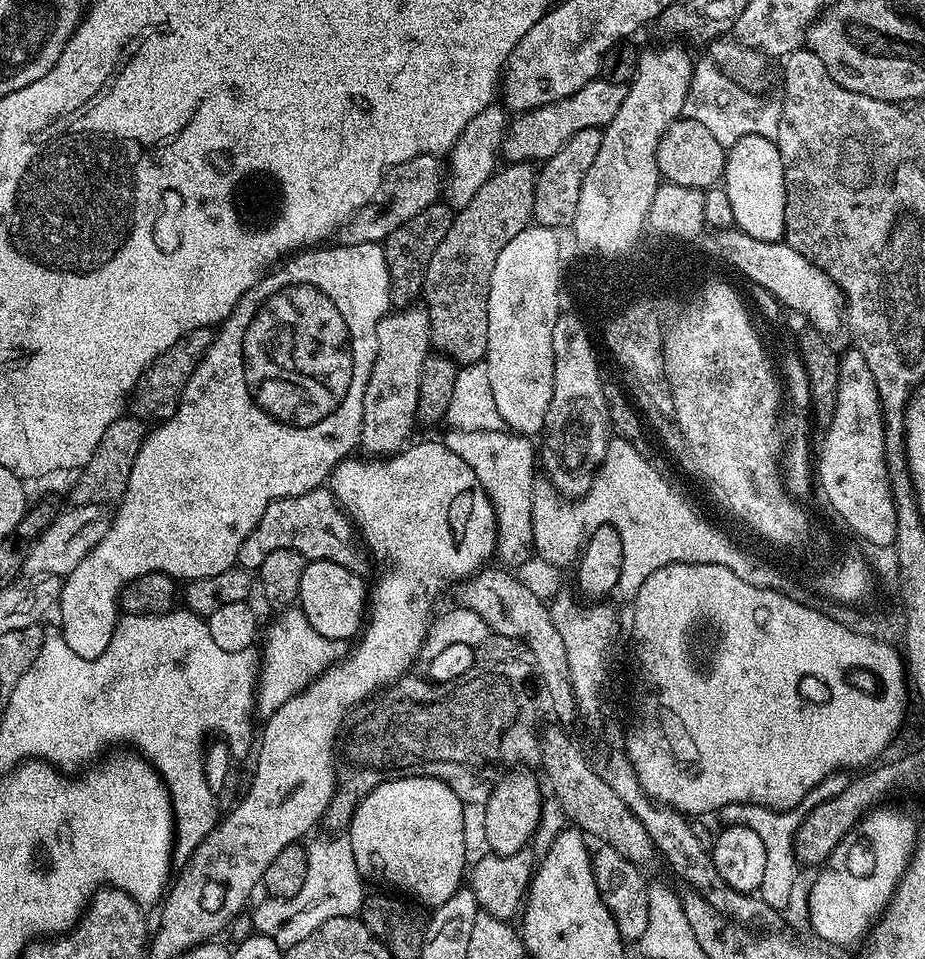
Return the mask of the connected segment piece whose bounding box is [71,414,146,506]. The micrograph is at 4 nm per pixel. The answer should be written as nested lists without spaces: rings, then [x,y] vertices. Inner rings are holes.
[[[122,414],[110,426],[106,426],[106,434],[102,434],[102,442],[98,442],[98,450],[88,457],[88,463],[83,465],[80,477],[72,488],[73,505],[102,504],[115,505],[124,497],[130,482],[130,470],[134,470],[134,458],[138,458],[138,450],[146,435],[145,421],[139,416]]]

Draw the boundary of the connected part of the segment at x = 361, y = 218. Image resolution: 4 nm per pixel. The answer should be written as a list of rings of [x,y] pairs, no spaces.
[[[415,156],[398,166],[388,169],[384,181],[378,186],[374,198],[356,211],[352,219],[344,223],[338,233],[342,244],[380,244],[402,222],[410,222],[414,214],[422,214],[426,206],[437,203],[442,196],[442,185],[446,179],[442,164],[435,156]]]

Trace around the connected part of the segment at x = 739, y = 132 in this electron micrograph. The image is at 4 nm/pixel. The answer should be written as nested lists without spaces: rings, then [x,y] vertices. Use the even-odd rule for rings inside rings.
[[[697,63],[692,74],[689,92],[686,94],[683,119],[702,122],[702,126],[706,126],[706,130],[710,130],[710,134],[714,134],[714,138],[718,138],[718,142],[726,150],[750,134],[776,137],[780,125],[781,101],[779,99],[763,100],[752,92],[755,91],[747,90],[737,84],[731,76],[721,72],[715,64]]]

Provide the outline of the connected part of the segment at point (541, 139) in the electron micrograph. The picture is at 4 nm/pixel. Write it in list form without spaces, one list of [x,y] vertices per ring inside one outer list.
[[[597,78],[586,82],[586,86],[570,94],[570,98],[562,98],[541,108],[519,113],[508,125],[502,145],[503,159],[505,156],[505,161],[514,164],[548,160],[554,154],[558,154],[558,150],[562,150],[562,146],[566,146],[566,142],[570,142],[574,134],[578,134],[578,130],[603,129],[609,124],[618,113],[618,108],[622,106],[625,91],[623,84]]]

